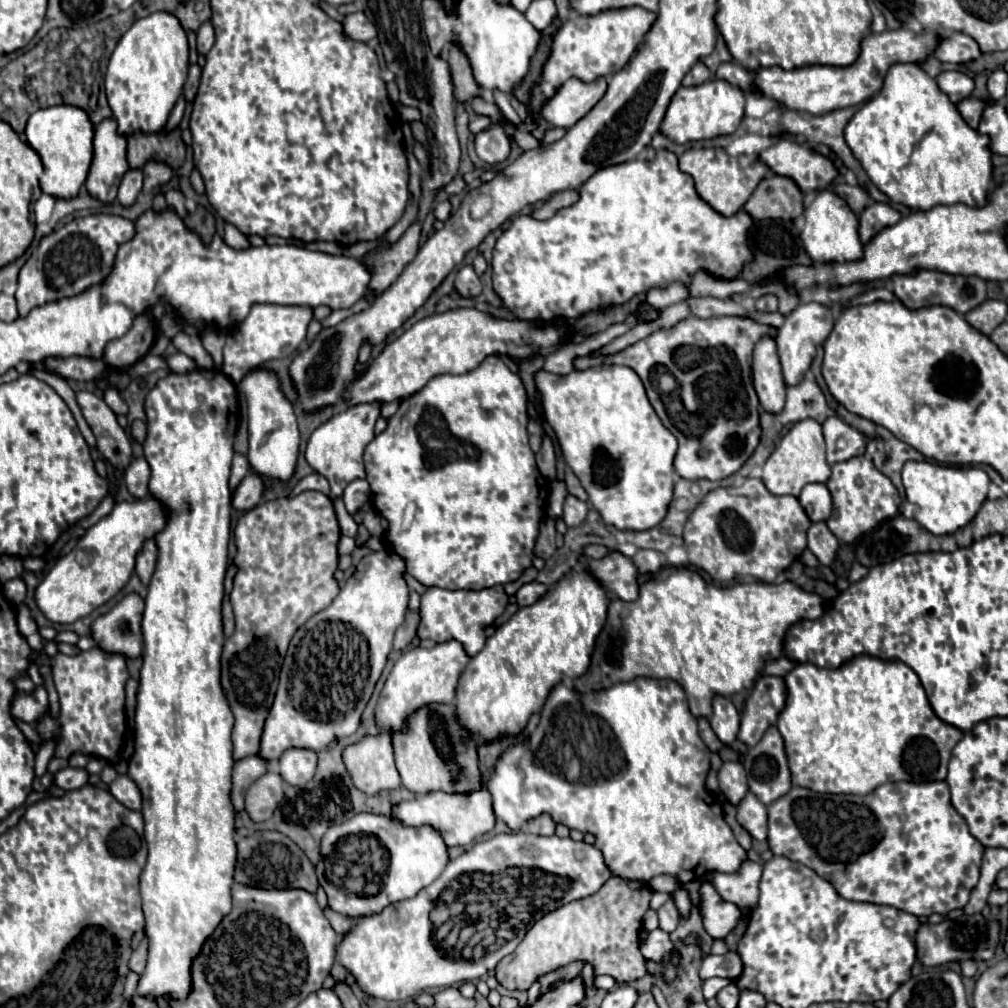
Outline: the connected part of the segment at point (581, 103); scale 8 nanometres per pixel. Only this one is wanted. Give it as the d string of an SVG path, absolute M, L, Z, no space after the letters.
M570 78L558 86L552 98L540 106L540 116L552 126L570 128L576 124L576 120L580 120L580 116L586 116L592 110L592 104L596 104L604 92L604 78L596 78L594 82L580 82L578 78Z

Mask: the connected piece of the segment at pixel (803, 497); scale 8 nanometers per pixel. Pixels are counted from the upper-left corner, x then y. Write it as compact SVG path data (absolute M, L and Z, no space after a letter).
M806 484L798 500L812 522L828 520L828 516L832 514L832 496L826 484Z

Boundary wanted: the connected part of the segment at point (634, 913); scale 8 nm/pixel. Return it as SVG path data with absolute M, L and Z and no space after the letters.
M612 876L612 880L608 880L608 884L604 884L600 888L600 892L596 892L596 896L590 896L584 900L574 900L570 904L560 906L554 912L544 914L540 920L536 920L534 926L526 932L524 940L516 946L516 950L498 962L496 980L502 986L506 986L508 990L528 990L530 984L538 976L542 976L558 966L566 966L568 962L574 962L574 960L586 960L596 966L596 976L610 974L618 982L632 982L632 980L642 978L646 974L646 962L644 962L644 956L640 954L638 936L640 936L640 928L642 928L642 918L648 910L650 896L652 896L652 890L644 882Z

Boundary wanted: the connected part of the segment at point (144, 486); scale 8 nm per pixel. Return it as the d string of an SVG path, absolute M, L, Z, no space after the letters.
M134 458L124 472L124 484L134 498L148 496L148 480L150 480L150 466L144 458Z

